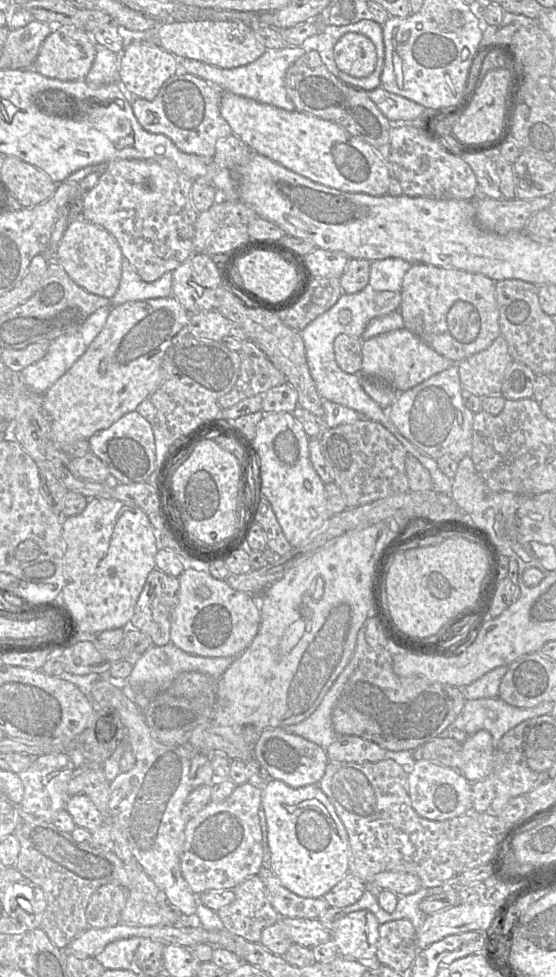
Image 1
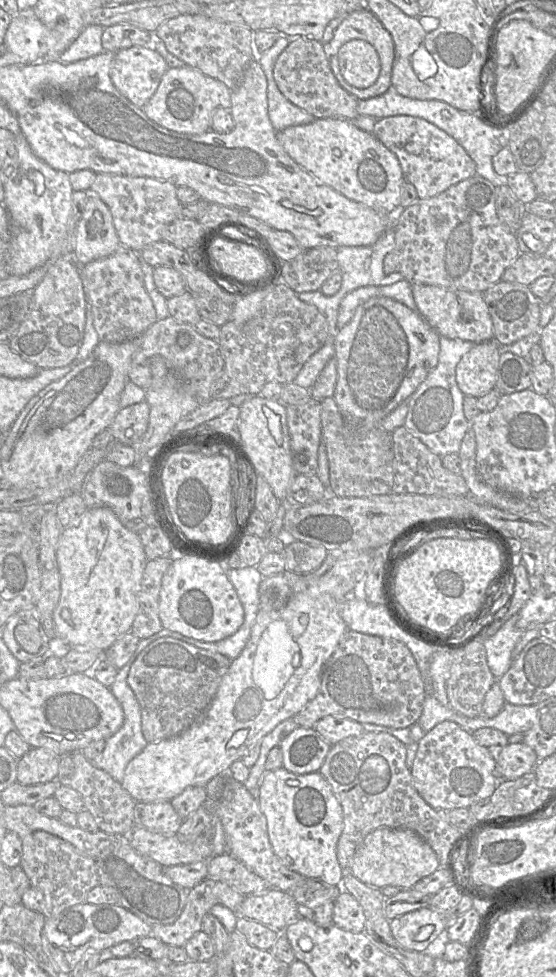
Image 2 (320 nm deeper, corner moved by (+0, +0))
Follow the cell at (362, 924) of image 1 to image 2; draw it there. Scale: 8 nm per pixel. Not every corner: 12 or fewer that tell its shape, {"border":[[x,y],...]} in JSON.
{"border":[[345,890],[335,900],[333,924],[365,931],[364,911]]}

